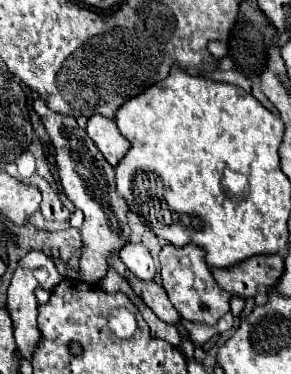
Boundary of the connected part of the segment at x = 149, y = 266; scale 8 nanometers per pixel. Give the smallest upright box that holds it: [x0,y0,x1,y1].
[119,244,155,280]

